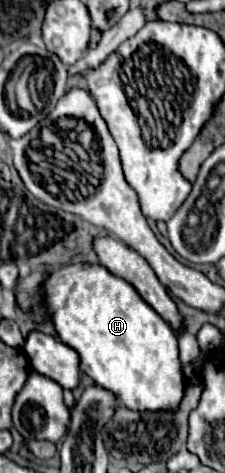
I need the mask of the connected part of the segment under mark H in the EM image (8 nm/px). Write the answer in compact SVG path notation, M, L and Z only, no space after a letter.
M78 263L78 265L68 265L68 267L60 267L56 269L54 277L50 277L50 281L46 283L46 299L50 301L50 321L56 327L58 339L62 343L66 343L68 347L72 347L78 355L80 355L80 367L82 371L94 379L94 383L106 391L110 391L124 407L132 409L132 411L176 411L180 407L180 401L184 399L186 393L186 379L184 379L184 371L182 371L182 361L180 361L180 351L178 351L178 339L174 335L174 331L170 329L170 325L166 325L166 321L138 295L138 291L122 281L120 277L114 277L106 267L102 265L86 265L86 263Z

